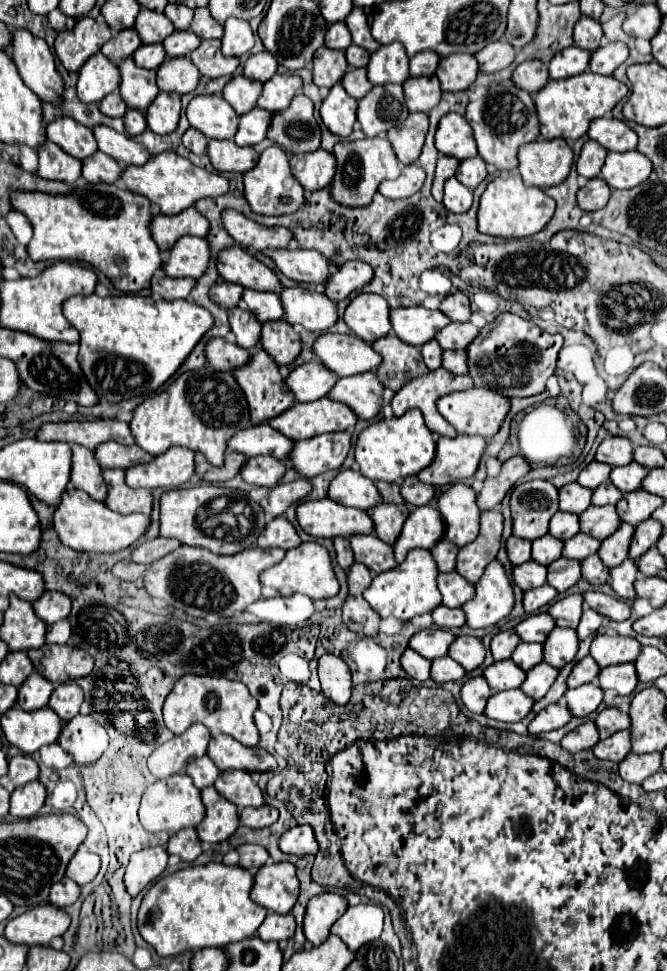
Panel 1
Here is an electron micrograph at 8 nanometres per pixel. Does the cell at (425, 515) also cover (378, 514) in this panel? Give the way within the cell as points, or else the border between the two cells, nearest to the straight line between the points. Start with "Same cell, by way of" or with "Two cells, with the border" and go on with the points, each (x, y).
Two cells, with the border (393, 547), (396, 543), (396, 540), (399, 539), (400, 534), (402, 533), (406, 520), (410, 517), (412, 508)

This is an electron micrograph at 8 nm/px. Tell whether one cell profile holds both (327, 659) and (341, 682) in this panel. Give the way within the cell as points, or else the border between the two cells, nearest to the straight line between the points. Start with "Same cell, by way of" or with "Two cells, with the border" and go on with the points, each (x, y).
Same cell, by way of (342, 681)

